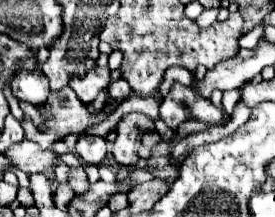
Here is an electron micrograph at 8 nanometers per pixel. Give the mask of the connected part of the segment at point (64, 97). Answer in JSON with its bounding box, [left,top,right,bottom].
[22,87,108,149]

